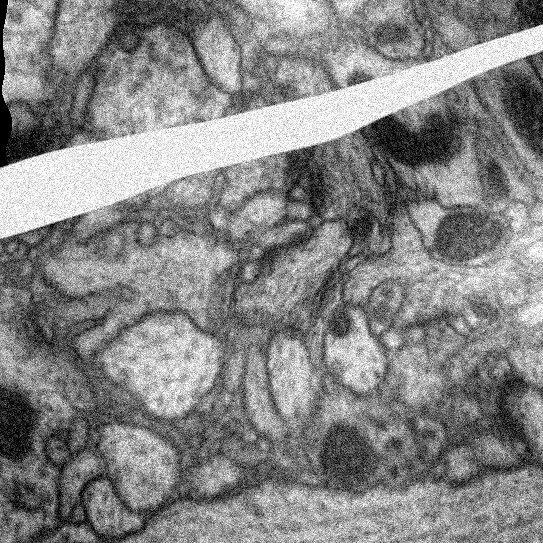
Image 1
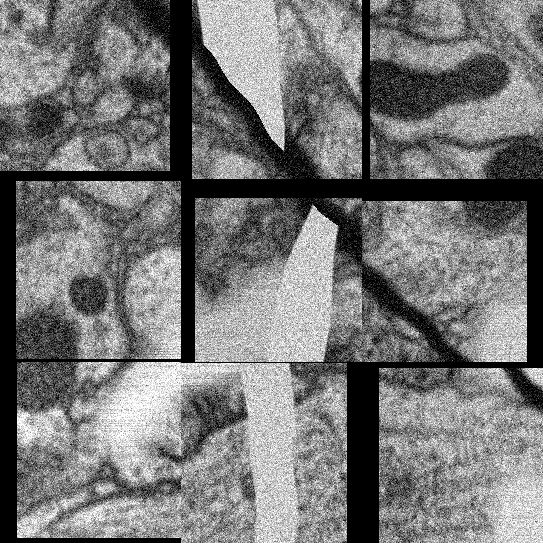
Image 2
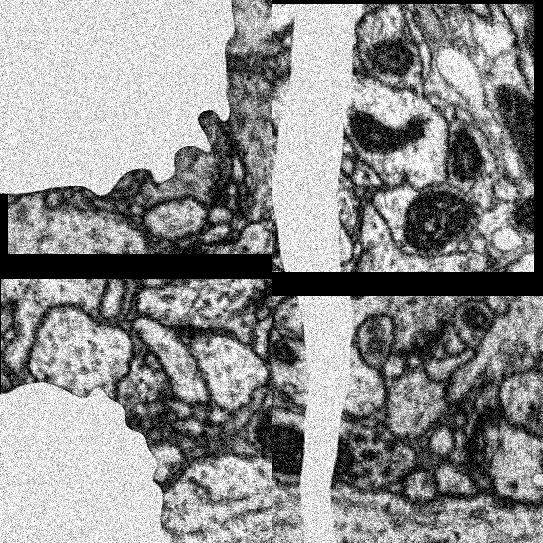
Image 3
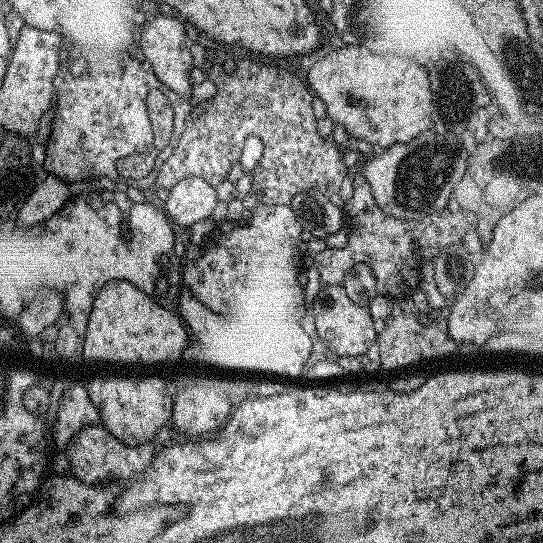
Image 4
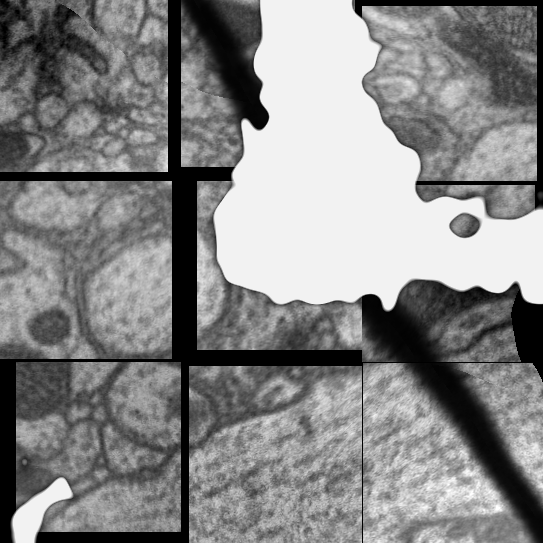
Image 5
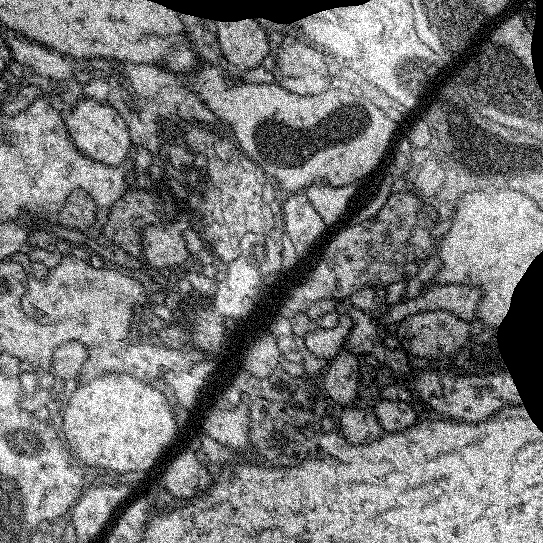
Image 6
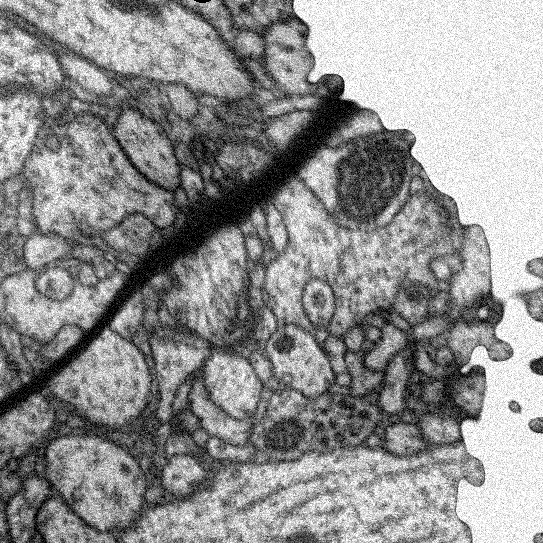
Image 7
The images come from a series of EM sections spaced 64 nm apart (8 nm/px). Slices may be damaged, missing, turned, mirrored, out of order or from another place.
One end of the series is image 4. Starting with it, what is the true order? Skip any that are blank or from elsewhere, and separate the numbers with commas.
4, 3, 1, 7, 6, 2, 5

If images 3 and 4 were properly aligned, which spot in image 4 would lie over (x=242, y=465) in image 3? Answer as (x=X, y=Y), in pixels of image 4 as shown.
(x=286, y=397)

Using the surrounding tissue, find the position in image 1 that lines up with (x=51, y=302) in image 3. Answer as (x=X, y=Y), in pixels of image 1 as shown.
(x=154, y=304)

